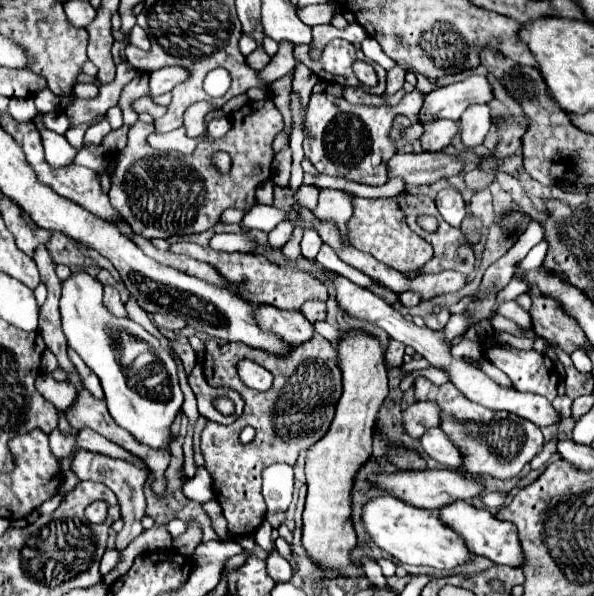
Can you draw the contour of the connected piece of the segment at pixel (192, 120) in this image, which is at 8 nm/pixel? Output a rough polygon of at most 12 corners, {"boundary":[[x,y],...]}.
{"boundary":[[197,102],[185,112],[185,128],[189,136],[205,130],[203,118],[213,110],[207,102]]}

